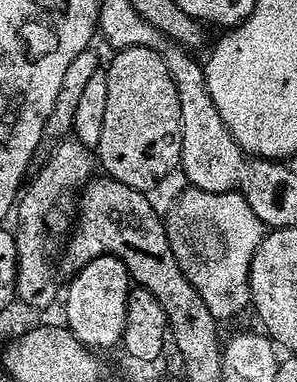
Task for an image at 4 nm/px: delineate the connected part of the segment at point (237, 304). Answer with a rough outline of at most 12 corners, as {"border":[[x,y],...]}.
{"border":[[185,190],[170,244],[208,313],[251,306],[264,225],[241,191]]}

